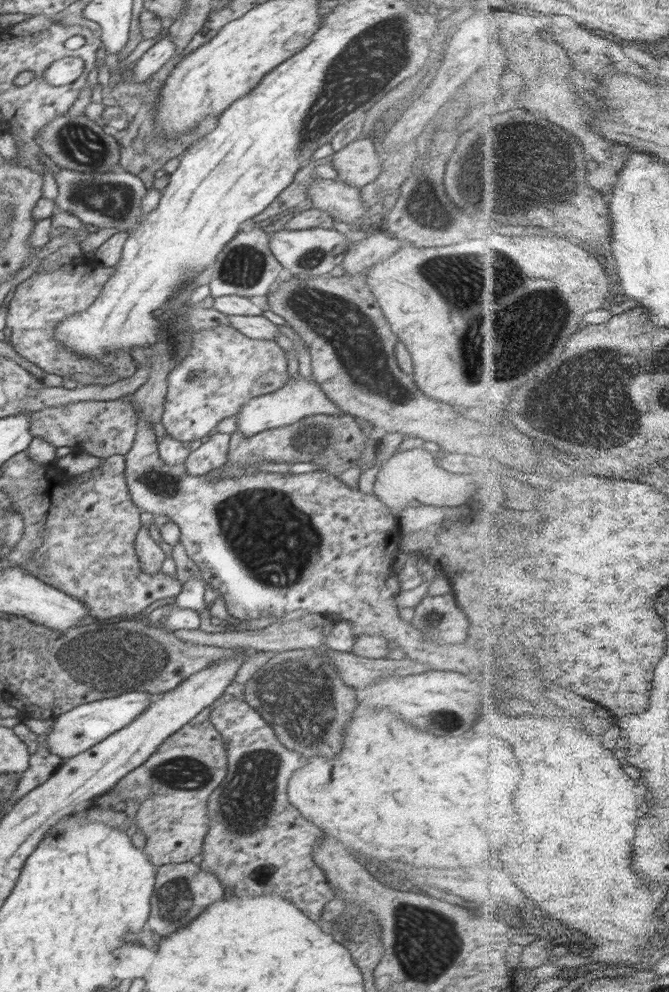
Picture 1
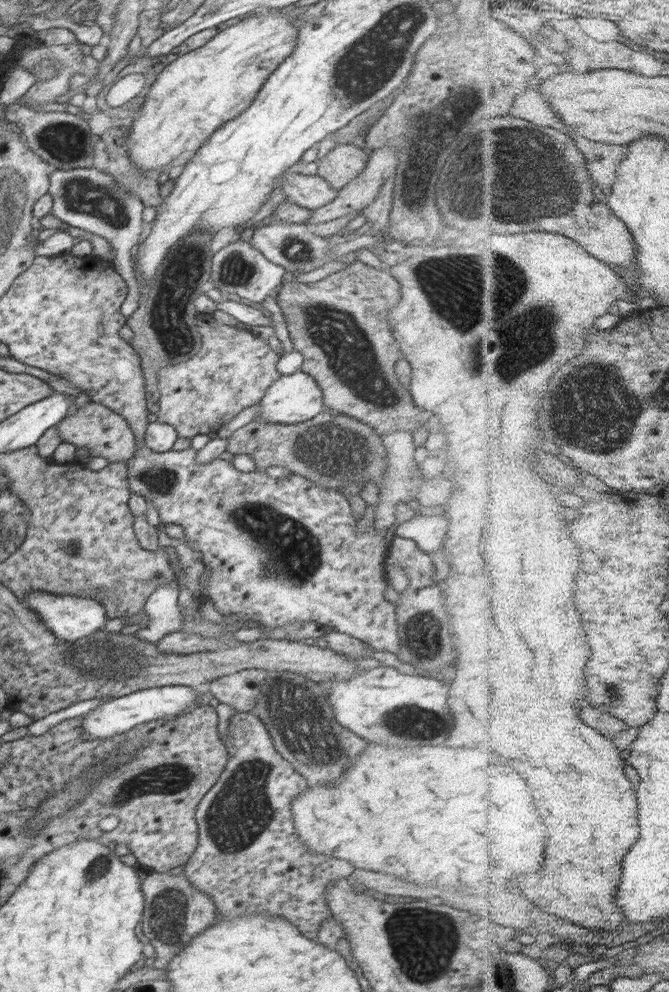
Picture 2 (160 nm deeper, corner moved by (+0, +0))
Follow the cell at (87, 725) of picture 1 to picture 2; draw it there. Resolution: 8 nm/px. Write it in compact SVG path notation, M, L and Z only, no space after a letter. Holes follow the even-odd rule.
M168 685L141 689L132 693L124 693L121 697L114 697L110 701L105 701L98 708L88 712L81 718L82 736L90 736L90 739L110 739L115 734L129 731L137 724L148 721L161 721L164 718L171 720L177 714L183 714L187 710L192 711L199 700L199 693L193 687Z

